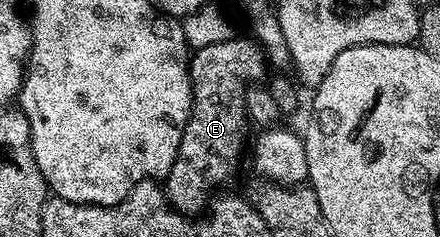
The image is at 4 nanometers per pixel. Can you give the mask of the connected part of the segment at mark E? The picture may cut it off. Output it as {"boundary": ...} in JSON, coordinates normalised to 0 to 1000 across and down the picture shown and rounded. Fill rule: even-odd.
{"boundary":[[[534,152],[527,169],[509,169],[509,186],[473,186],[473,203],[441,211],[430,232],[432,367],[441,392],[441,430],[432,443],[427,523],[409,591],[405,654],[386,730],[373,755],[377,844],[411,903],[441,911],[466,890],[482,823],[505,793],[493,785],[509,781],[541,717],[541,629],[550,616],[550,578],[559,565],[559,532],[564,536],[564,494],[555,451],[557,380],[570,354],[593,350],[607,325],[605,295],[609,300],[602,211],[577,173],[575,156],[557,156]]]}

